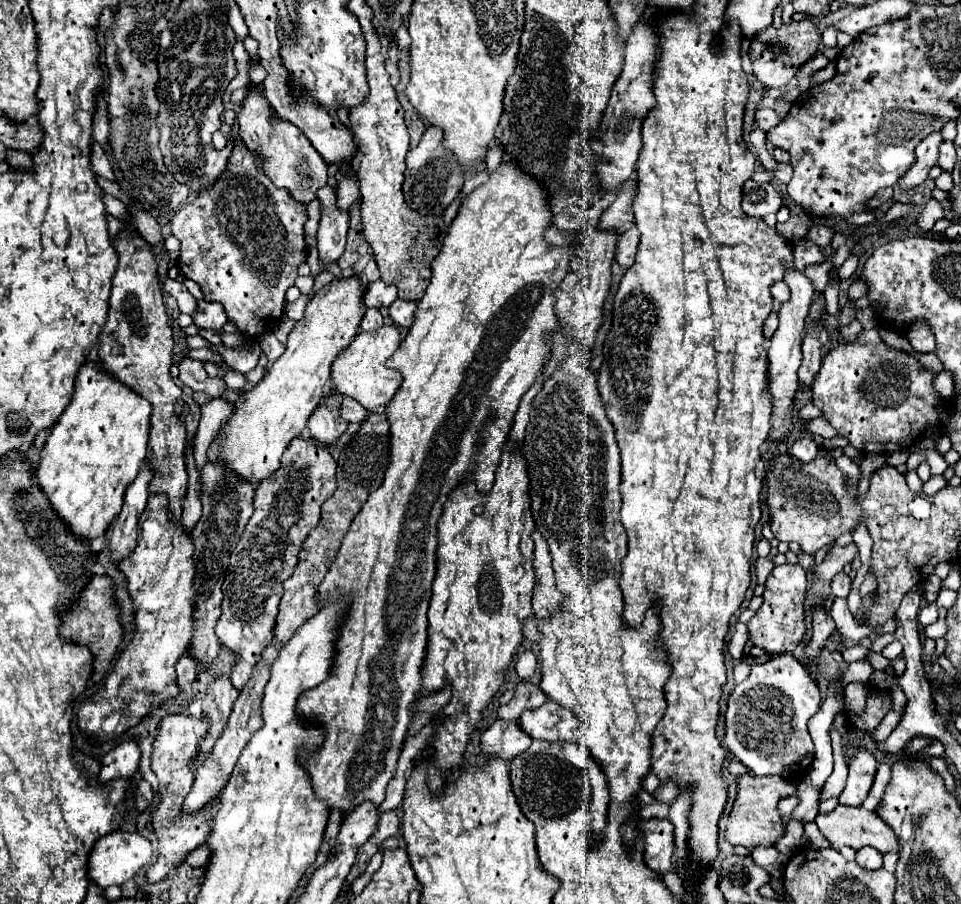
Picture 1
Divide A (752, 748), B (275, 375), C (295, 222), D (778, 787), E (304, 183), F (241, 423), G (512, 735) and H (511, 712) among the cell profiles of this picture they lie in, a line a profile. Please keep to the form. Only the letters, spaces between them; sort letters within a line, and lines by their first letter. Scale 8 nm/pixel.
A
B F
C
D
E
G
H

